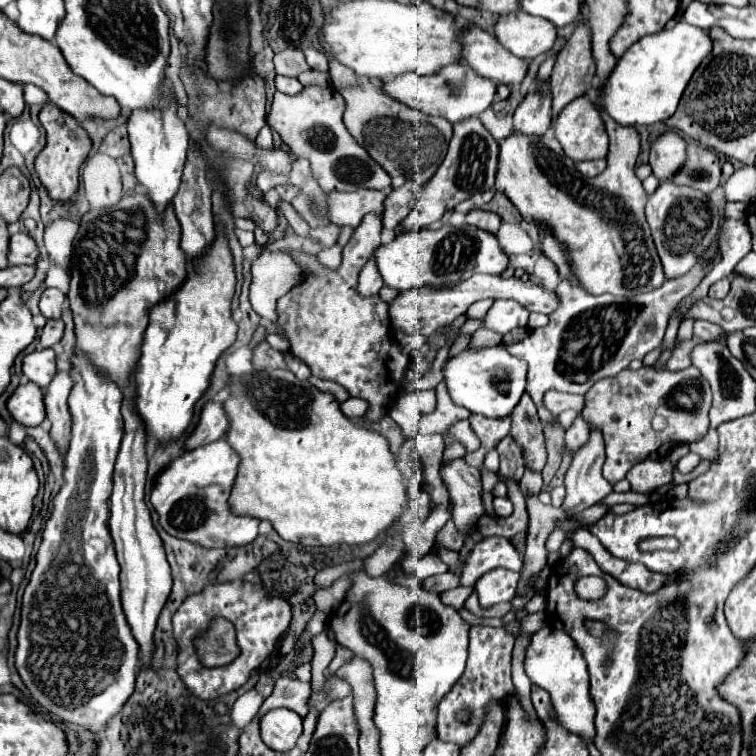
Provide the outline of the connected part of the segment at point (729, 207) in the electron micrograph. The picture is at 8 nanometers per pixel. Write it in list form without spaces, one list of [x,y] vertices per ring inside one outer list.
[[[727,202],[724,206],[725,219],[743,219],[749,210],[749,206],[742,202]]]

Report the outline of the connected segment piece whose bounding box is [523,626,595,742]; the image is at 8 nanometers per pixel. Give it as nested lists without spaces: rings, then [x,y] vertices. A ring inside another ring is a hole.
[[[549,626],[537,630],[529,646],[525,650],[525,660],[523,660],[525,672],[533,684],[539,688],[547,690],[551,694],[551,702],[555,706],[557,720],[563,728],[569,732],[581,736],[587,742],[595,740],[595,704],[589,694],[589,674],[587,674],[587,664],[575,646],[575,642],[569,638],[567,632],[563,630],[553,630]]]

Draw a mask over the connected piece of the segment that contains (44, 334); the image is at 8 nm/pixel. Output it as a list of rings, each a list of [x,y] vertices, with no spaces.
[[[47,320],[47,324],[39,334],[39,344],[43,348],[51,348],[61,340],[61,336],[63,336],[63,320]]]

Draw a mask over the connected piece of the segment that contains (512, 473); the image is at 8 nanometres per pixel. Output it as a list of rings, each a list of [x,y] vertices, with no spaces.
[[[507,434],[499,444],[497,444],[497,452],[501,458],[501,466],[499,470],[503,472],[503,476],[507,478],[515,478],[521,480],[525,464],[523,464],[523,456],[521,456],[521,448],[517,448],[517,442],[511,434]]]

